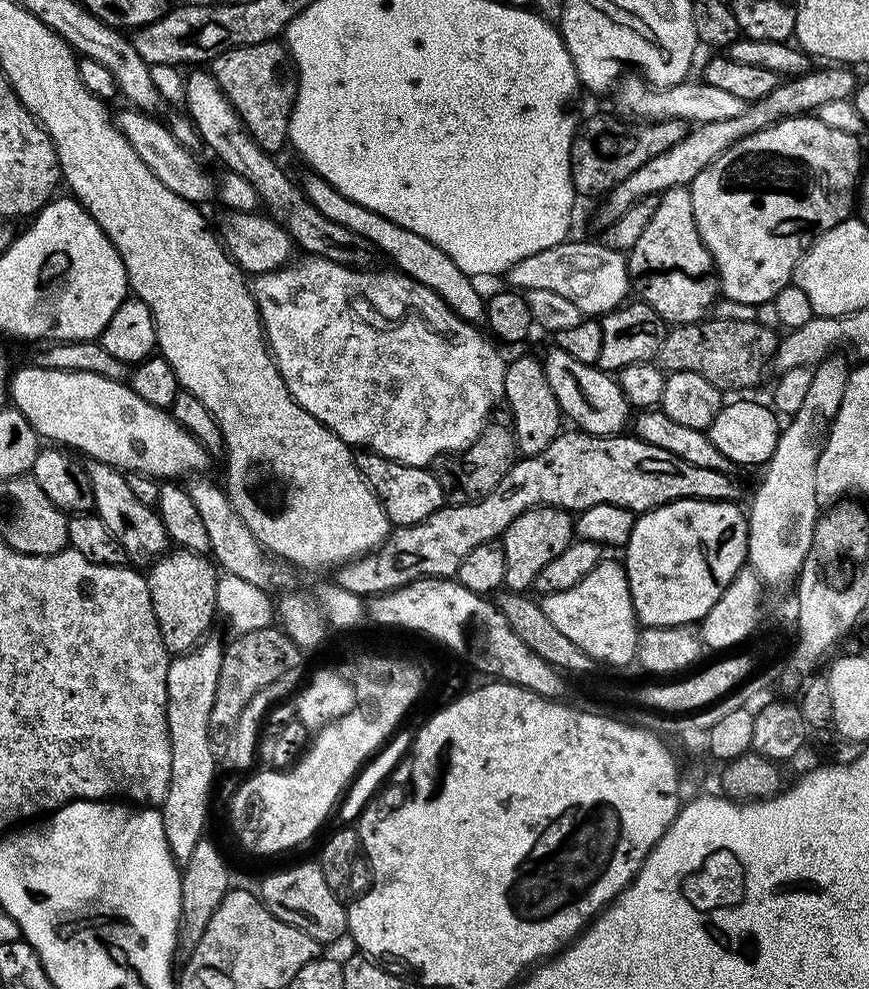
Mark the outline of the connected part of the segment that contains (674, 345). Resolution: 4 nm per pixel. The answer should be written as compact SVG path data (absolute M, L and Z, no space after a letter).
M705 318L699 324L681 324L669 327L660 347L658 363L665 373L693 372L702 374L706 382L716 388L727 389L728 383L748 388L764 376L768 364L773 363L778 343L777 329L767 328L756 320L712 320Z

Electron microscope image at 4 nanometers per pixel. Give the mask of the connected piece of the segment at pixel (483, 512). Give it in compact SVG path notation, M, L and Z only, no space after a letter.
M579 430L561 431L560 435L554 438L554 442L550 442L550 446L546 446L546 450L542 450L533 456L525 456L517 459L516 465L512 467L506 474L506 478L502 478L502 482L498 482L498 486L494 486L494 490L490 494L486 494L481 500L475 500L472 504L453 504L440 508L434 514L430 514L430 518L422 518L422 522L418 522L414 526L406 526L405 528L393 527L389 531L388 537L384 539L384 543L374 552L368 552L365 556L359 556L357 560L351 560L345 564L341 564L334 572L334 583L342 586L342 590L350 590L350 594L361 598L371 598L374 596L382 596L386 592L393 592L407 584L413 584L415 580L442 580L445 578L455 577L458 566L462 566L462 558L466 558L466 554L470 554L470 550L474 550L474 546L482 546L482 542L490 542L491 540L500 540L504 535L506 526L510 526L510 522L514 522L514 518L518 518L518 514L522 514L531 508L565 508L567 512L578 514L582 510L586 510L590 506L598 506L599 504L613 504L614 506L622 506L628 508L631 512L637 514L649 512L651 508L657 508L663 504L669 504L675 500L731 500L737 499L740 488L731 479L733 478L727 472L719 472L718 470L705 470L702 466L694 466L694 462L686 462L686 458L678 458L678 454L670 454L670 450L662 450L662 446L650 446L650 442L640 440L634 434L619 434L614 436L591 436Z

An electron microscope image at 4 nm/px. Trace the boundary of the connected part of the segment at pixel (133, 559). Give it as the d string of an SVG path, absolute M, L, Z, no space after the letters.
M89 459L86 467L90 478L90 490L94 490L94 511L102 518L102 522L106 522L110 534L114 534L118 542L122 542L128 555L128 564L140 570L155 564L170 548L166 526L162 526L159 512L146 506L146 502L140 501L131 492L128 476L121 469L94 459Z

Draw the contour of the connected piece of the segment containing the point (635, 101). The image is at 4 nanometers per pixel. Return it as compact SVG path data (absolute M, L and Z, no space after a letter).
M628 74L615 85L616 108L621 117L636 122L654 120L686 120L693 125L706 122L726 122L726 118L738 118L746 107L742 98L737 98L727 90L721 90L703 82L685 82L669 88L657 88L639 74Z

